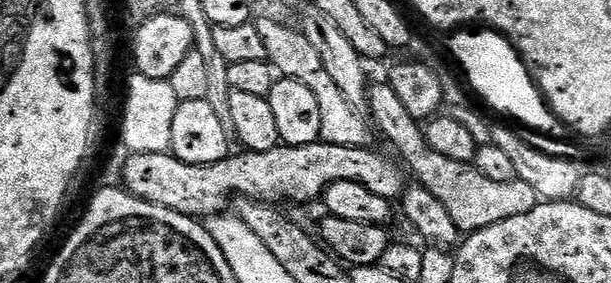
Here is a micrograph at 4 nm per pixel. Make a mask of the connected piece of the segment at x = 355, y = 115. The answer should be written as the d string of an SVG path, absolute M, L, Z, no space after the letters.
M271 17L258 18L254 22L257 31L261 34L261 39L265 42L265 51L267 52L267 60L282 76L292 77L301 83L305 83L305 87L309 87L309 91L313 91L313 95L317 95L317 104L321 110L321 138L326 144L340 145L341 147L364 147L367 141L367 125L363 122L364 114L360 110L354 109L349 103L349 99L345 99L345 95L341 95L341 91L337 88L337 83L333 83L333 75L329 75L329 71L325 71L325 63L321 63L321 55L317 55L317 50L309 43L309 39L305 39L305 35L297 27L286 25L283 21L274 21Z

